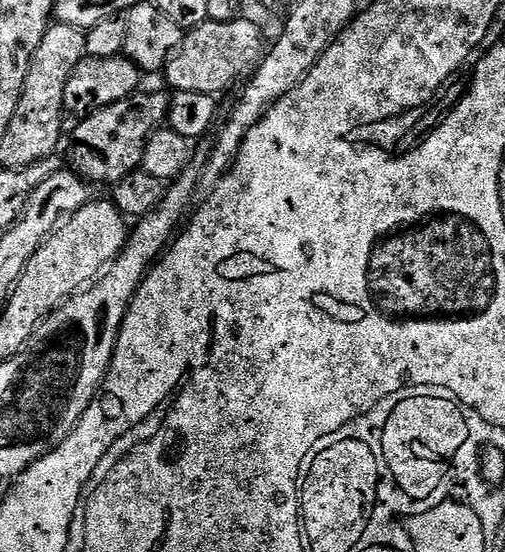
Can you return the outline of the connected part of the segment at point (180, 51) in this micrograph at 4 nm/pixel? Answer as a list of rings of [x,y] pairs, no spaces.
[[[208,20],[191,29],[181,39],[176,51],[168,58],[162,76],[168,79],[169,89],[198,90],[202,94],[221,94],[236,79],[247,77],[260,63],[266,51],[266,40],[252,20]]]

